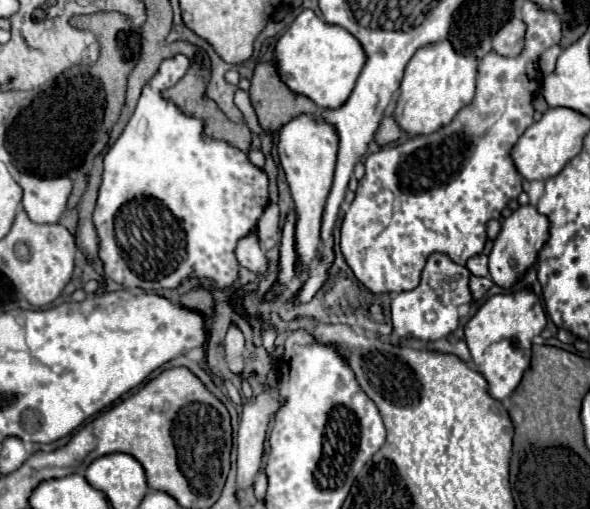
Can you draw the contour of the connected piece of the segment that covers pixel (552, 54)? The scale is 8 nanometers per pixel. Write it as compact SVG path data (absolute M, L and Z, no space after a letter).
M551 46L549 50L545 50L545 52L541 54L541 72L543 72L545 76L555 70L555 60L557 60L559 54L561 54L561 48L559 48L559 46Z

